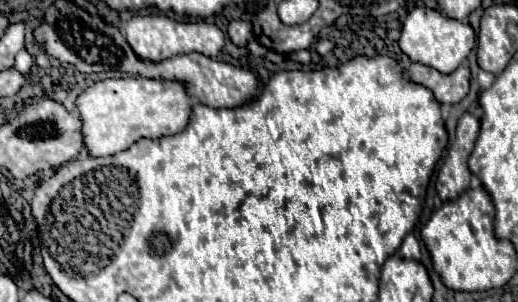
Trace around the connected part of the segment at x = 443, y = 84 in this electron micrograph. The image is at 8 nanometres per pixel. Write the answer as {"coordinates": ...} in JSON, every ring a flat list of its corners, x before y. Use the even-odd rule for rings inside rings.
{"coordinates":[[409,64,409,78,417,84,427,86,441,104,457,104,469,92,469,78,471,70,467,66,459,66,455,72,443,76,435,72,435,68,427,68,423,64]]}

